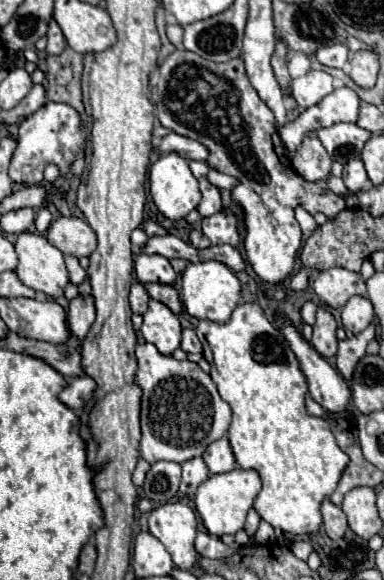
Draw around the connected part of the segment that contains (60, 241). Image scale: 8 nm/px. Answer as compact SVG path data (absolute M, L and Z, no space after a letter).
M59 216L47 230L47 240L57 246L63 254L89 256L97 248L97 236L91 226L81 218Z

